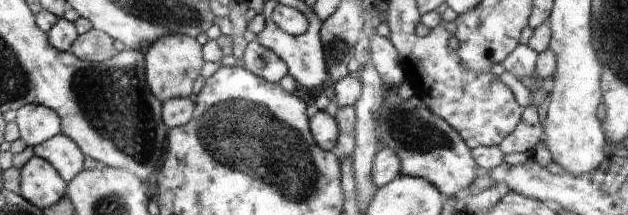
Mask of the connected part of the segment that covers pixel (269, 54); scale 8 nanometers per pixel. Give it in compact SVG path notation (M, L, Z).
M257 40L248 43L242 57L244 67L251 73L262 77L265 81L277 85L283 75L289 73L286 62L270 49L257 43Z

